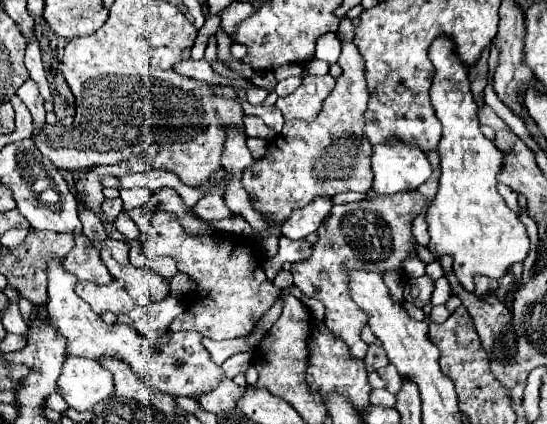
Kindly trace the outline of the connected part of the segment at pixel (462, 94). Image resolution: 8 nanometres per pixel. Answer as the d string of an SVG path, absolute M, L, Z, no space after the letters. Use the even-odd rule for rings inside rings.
M446 36L436 38L428 50L428 58L434 64L430 100L442 122L442 138L438 144L442 176L438 194L426 212L430 234L428 248L438 258L450 254L454 258L454 274L458 282L468 292L474 292L474 276L480 274L500 280L516 262L524 262L530 250L530 240L526 226L496 190L496 174L502 166L502 154L478 128L478 106L470 92L468 70L454 54L454 44Z

